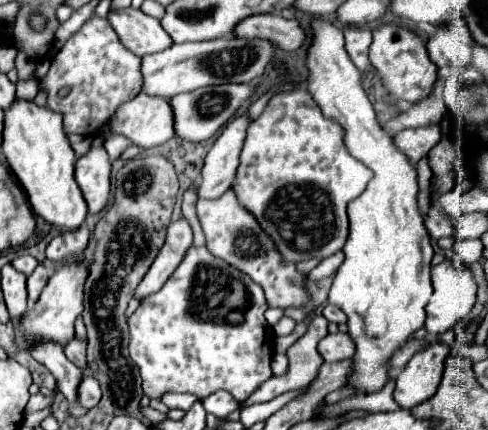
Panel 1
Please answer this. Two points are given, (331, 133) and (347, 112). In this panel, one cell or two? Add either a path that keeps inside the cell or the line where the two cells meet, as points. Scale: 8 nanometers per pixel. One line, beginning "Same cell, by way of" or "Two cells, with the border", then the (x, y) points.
Two cells, with the border (319, 105), (319, 108), (326, 117), (336, 120), (337, 124), (343, 127), (346, 147), (350, 154)

